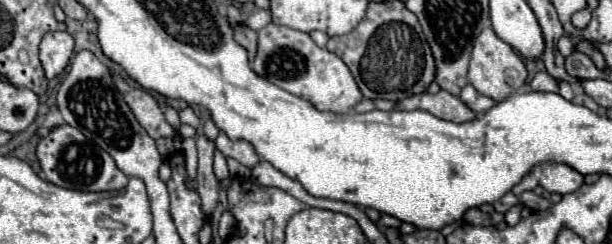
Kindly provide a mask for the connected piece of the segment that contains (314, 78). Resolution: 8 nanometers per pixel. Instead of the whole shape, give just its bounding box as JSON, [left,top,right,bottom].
[252,23,362,113]

